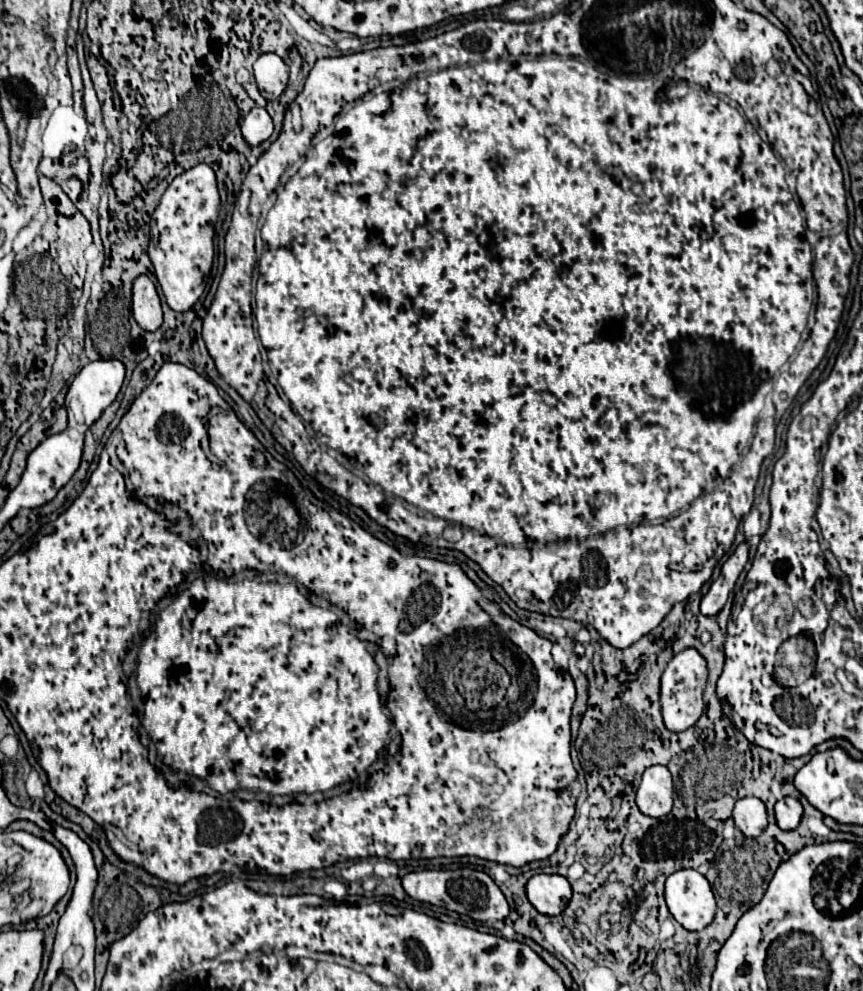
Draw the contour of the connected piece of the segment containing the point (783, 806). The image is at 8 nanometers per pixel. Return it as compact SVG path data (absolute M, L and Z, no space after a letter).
M783 798L775 804L775 818L777 818L777 824L781 830L789 832L789 830L795 830L803 818L803 808L799 804L797 798Z

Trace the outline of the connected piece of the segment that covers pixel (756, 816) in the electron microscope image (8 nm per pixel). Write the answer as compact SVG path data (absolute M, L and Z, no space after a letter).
M741 798L735 804L733 810L733 818L735 818L735 826L745 834L745 836L759 836L765 826L767 826L767 812L765 812L765 804L759 798Z

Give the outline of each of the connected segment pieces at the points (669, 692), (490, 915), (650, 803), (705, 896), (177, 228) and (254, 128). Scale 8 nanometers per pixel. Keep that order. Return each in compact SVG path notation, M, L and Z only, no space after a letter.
M689 648L673 656L673 660L667 664L661 676L661 714L667 730L683 732L701 718L705 682L707 682L707 664L697 650Z
M463 868L463 870L449 870L449 872L443 870L411 872L403 878L403 888L411 898L419 902L443 906L457 914L467 914L477 922L495 922L495 920L505 920L509 916L509 904L503 892L485 872L479 870Z
M665 766L645 770L637 788L637 806L651 818L663 818L673 810L673 779Z
M679 870L665 882L665 900L671 916L689 932L701 932L715 918L715 896L703 874Z
M197 164L193 170L179 174L169 184L153 212L147 252L155 266L155 276L163 288L165 300L175 312L191 310L205 290L205 278L209 278L215 254L213 236L218 212L217 182L207 164Z
M255 106L247 118L243 120L241 124L241 130L243 130L243 138L249 146L259 146L261 142L269 140L269 136L273 134L273 122L271 122L271 116L267 114L265 108L261 106Z

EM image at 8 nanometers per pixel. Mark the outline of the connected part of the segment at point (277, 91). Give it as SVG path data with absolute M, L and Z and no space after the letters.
M269 52L269 54L261 54L261 58L257 58L253 68L261 96L267 100L277 100L283 94L289 78L289 70L285 62L277 54Z

